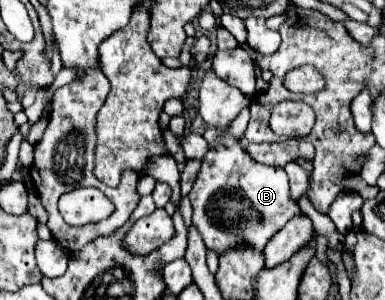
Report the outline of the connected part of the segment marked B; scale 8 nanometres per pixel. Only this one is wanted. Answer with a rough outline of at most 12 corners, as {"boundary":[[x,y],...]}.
{"boundary":[[226,130],[190,192],[216,254],[262,250],[292,216],[284,168]]}

